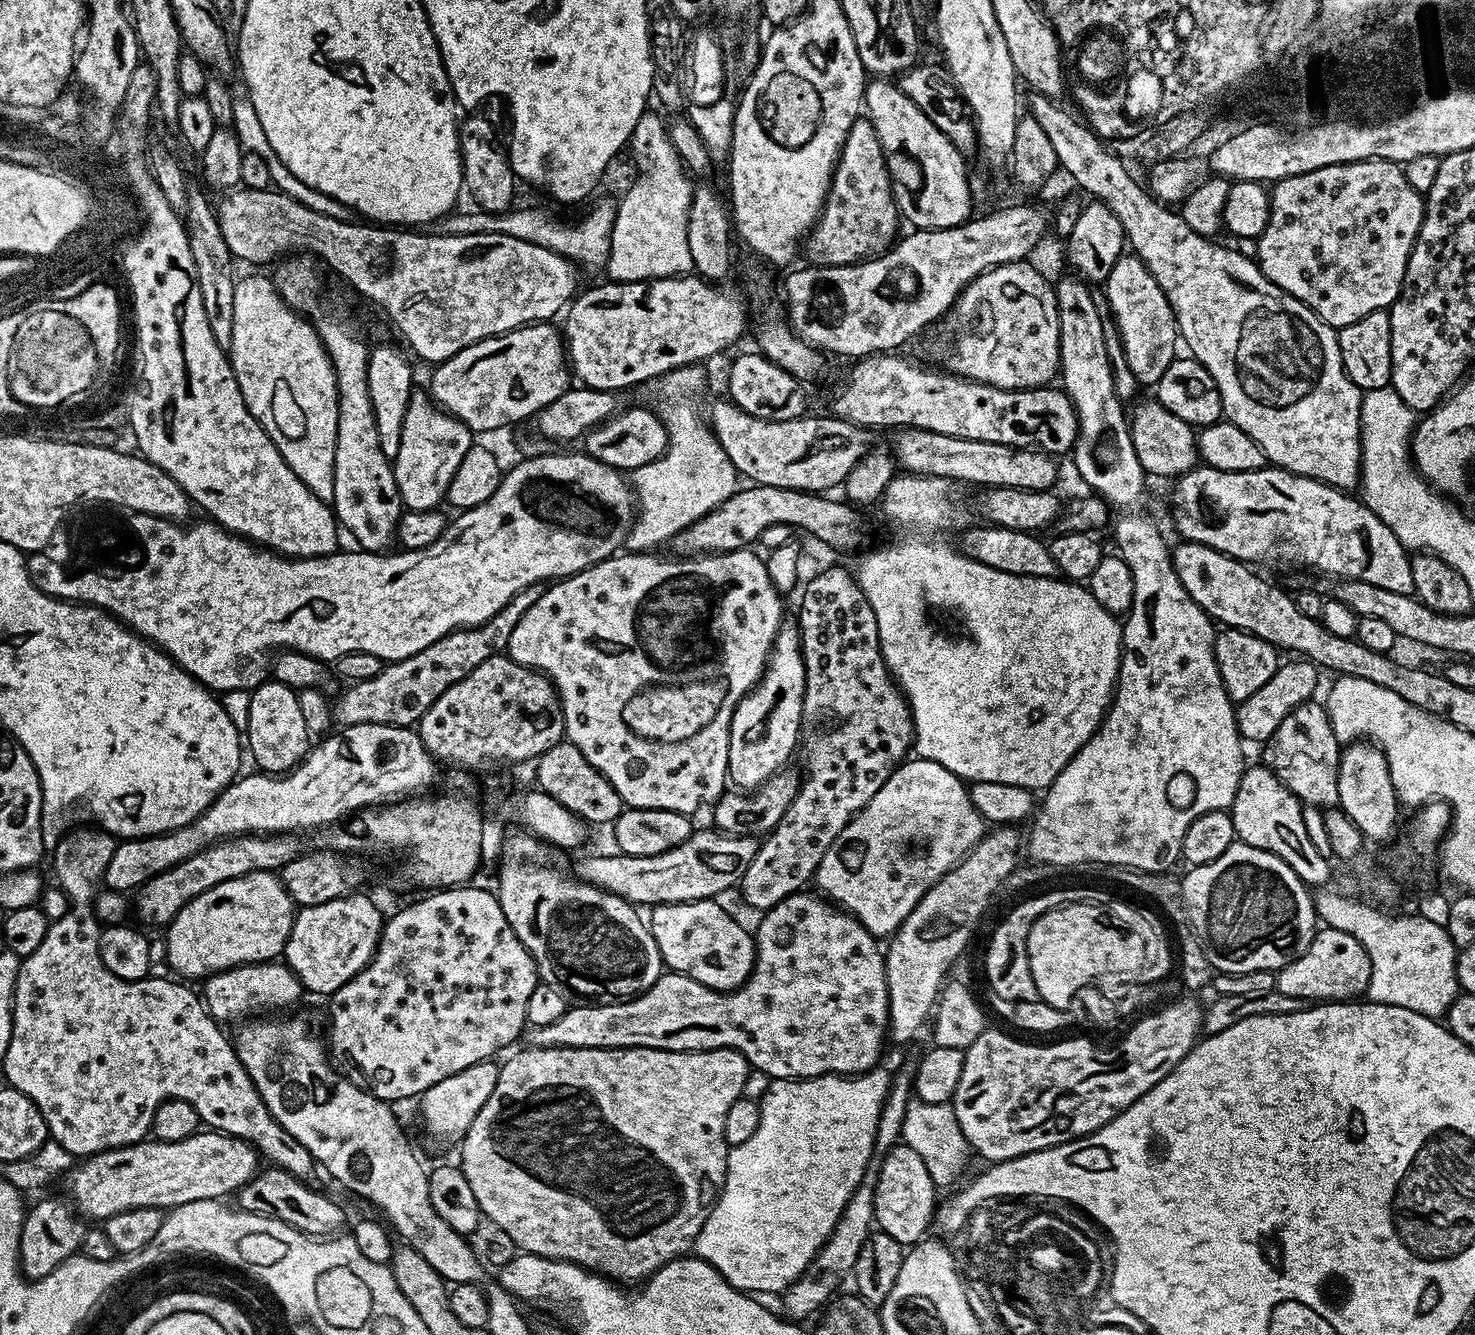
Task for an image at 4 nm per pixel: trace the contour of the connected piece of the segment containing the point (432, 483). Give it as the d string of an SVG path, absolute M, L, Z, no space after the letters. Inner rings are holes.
M413 391L406 406L406 418L402 426L402 442L392 469L398 482L400 503L410 511L439 509L445 503L450 478L462 466L466 450L474 443L474 433L451 413L439 407L427 391Z

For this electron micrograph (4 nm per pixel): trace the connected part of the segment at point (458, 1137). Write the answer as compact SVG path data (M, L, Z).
M495 1059L483 1060L458 1074L450 1074L450 1078L442 1078L434 1086L430 1086L419 1097L420 1116L424 1119L424 1132L432 1144L459 1145L464 1135L470 1130L470 1122L486 1106L486 1098L494 1094L494 1086L498 1082L500 1064Z

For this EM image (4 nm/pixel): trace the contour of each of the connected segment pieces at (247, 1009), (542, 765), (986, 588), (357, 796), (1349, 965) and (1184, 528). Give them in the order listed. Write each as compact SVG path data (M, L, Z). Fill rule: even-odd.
M265 962L262 964L240 964L237 968L227 968L224 972L215 972L203 981L202 999L213 1020L243 1021L256 1018L261 1014L276 1014L279 1008L292 1010L302 995L300 980L283 962Z
M567 742L550 746L550 750L546 750L538 757L534 767L536 767L536 780L540 783L537 784L539 791L557 799L566 810L572 811L589 825L611 825L626 808L618 790L610 786L608 779L597 768L590 766L590 762L586 762L578 746Z
M911 474L897 475L890 483L882 497L884 516L892 524L905 528L908 533L897 544L888 544L885 548L876 548L868 552L860 560L860 569L855 569L854 575L860 581L860 588L866 594L874 614L878 618L878 634L880 635L880 652L888 671L898 681L908 707L912 710L914 725L914 752L919 759L933 760L938 766L946 766L954 775L965 782L1002 782L1003 784L1017 784L1023 788L1046 790L1062 774L1064 767L1078 754L1078 750L1100 728L1108 713L1108 706L1112 702L1116 690L1116 676L1120 673L1120 649L1122 647L1122 624L1113 613L1103 608L1080 582L1069 582L1064 578L1048 579L1046 577L1024 577L1018 574L1003 573L1002 570L991 569L982 562L971 560L955 547L932 548L932 528L948 528L960 516L960 508L956 505L956 492L953 481L943 480L938 476L914 476ZM912 595L916 605L912 612L900 612L900 596ZM928 608L953 608L960 615L964 628L968 631L968 640L955 640L944 632L935 632L928 621Z
M355 724L349 728L341 727L339 730L325 735L319 742L321 742L321 744L318 745L317 748L315 745L315 747L309 751L308 755L305 756L291 772L283 774L255 774L256 776L241 775L239 778L233 780L227 788L223 788L221 792L217 792L216 801L214 801L197 820L190 822L186 826L182 826L178 830L163 832L161 836L137 836L135 838L121 839L114 850L114 858L110 858L110 866L106 866L106 870L104 871L104 878L102 881L103 887L110 891L128 894L139 888L140 885L145 884L150 878L154 878L158 874L170 870L178 862L182 862L186 858L198 854L201 850L210 847L212 844L216 844L219 840L227 840L229 836L251 836L253 834L304 834L307 828L320 828L319 830L324 830L359 812L361 808L383 806L402 801L405 798L419 797L421 794L427 793L429 791L428 787L436 780L437 761L426 750L426 746L420 740L419 731L413 730L411 727L403 728L402 726L390 726L389 724Z
M1324 926L1317 931L1310 946L1294 962L1276 973L1276 989L1290 998L1306 998L1313 1002L1352 1002L1363 997L1370 982L1370 958L1362 950L1362 942L1342 930Z
M1197 466L1184 473L1175 481L1176 489L1172 492L1172 520L1176 523L1176 528L1181 532L1185 541L1202 546L1210 546L1222 554L1226 554L1235 560L1242 560L1249 566L1260 566L1256 564L1281 564L1284 568L1313 568L1316 572L1325 572L1331 578L1341 580L1357 580L1358 582L1368 582L1373 586L1380 586L1385 590L1394 591L1395 594L1413 595L1414 578L1412 577L1412 566L1410 563L1410 552L1402 546L1402 542L1382 522L1382 518L1371 512L1360 498L1349 494L1347 491L1335 488L1329 484L1323 484L1320 480L1315 480L1309 476L1299 476L1293 472L1288 472L1285 468L1275 466L1265 466L1258 470L1249 472L1223 472L1217 468L1207 466Z

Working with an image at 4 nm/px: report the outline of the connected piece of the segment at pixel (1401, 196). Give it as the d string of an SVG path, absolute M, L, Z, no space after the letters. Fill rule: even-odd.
M1363 160L1353 164L1322 166L1322 170L1310 170L1310 174L1298 174L1294 178L1275 181L1270 188L1270 199L1272 205L1268 221L1264 232L1255 241L1256 252L1254 251L1255 259L1258 261L1260 269L1264 271L1267 280L1274 282L1274 286L1278 286L1286 294L1298 298L1298 302L1306 305L1319 320L1337 330L1350 326L1350 322L1358 322L1358 318L1366 318L1366 314L1383 312L1392 307L1402 290L1406 262L1410 258L1424 217L1424 196L1416 192L1414 186L1410 186L1401 165L1393 164L1390 160Z

